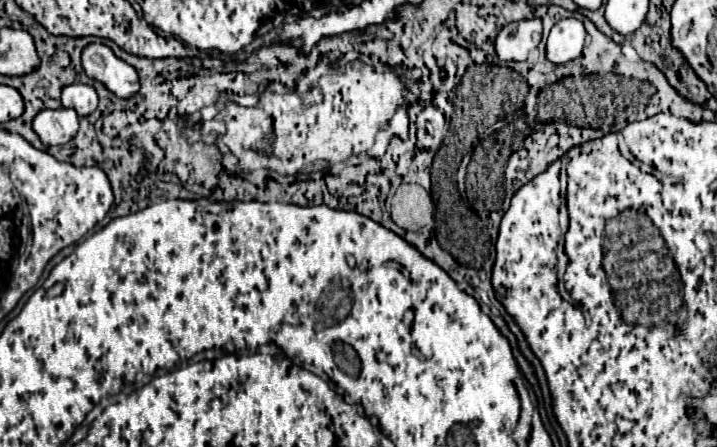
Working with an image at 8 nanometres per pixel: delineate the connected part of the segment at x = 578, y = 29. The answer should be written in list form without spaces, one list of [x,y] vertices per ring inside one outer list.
[[[563,18],[551,28],[547,40],[547,58],[555,64],[563,64],[581,54],[585,44],[585,26],[579,18]]]

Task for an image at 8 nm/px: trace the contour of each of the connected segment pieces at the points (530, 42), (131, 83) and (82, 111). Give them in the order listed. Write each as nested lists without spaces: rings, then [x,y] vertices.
[[[541,18],[519,20],[505,24],[495,40],[495,50],[501,60],[527,60],[529,52],[539,46],[543,34]]]
[[[91,42],[81,52],[83,70],[87,76],[103,82],[113,94],[129,98],[139,90],[139,76],[135,68],[113,54],[113,50],[101,42]]]
[[[67,84],[61,90],[61,104],[73,108],[79,116],[87,116],[97,108],[97,92],[87,84]]]

